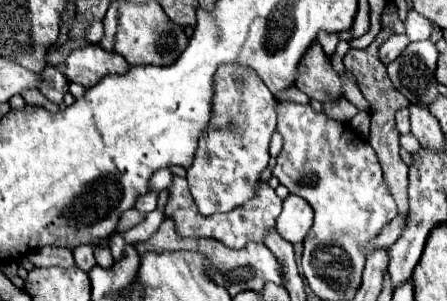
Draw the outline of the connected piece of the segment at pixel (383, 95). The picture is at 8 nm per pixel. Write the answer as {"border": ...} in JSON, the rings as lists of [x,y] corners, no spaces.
{"border":[[[382,28],[374,42],[364,48],[364,50],[348,50],[348,54],[344,56],[344,66],[348,72],[352,72],[356,76],[356,82],[358,82],[358,88],[360,92],[364,94],[364,98],[368,100],[370,104],[370,118],[372,118],[372,128],[370,128],[370,136],[368,136],[368,142],[372,144],[372,148],[376,150],[378,154],[378,160],[382,164],[382,170],[384,170],[384,178],[386,178],[386,184],[388,184],[388,190],[390,194],[394,196],[396,204],[398,204],[398,214],[406,216],[408,212],[408,166],[402,162],[400,158],[400,144],[398,144],[398,138],[400,138],[400,132],[396,130],[394,126],[394,114],[400,110],[400,108],[406,108],[410,102],[406,100],[406,96],[402,96],[392,84],[390,84],[390,78],[386,76],[386,66],[378,60],[378,48],[386,42],[386,38],[390,38],[394,34],[392,28]]]}

